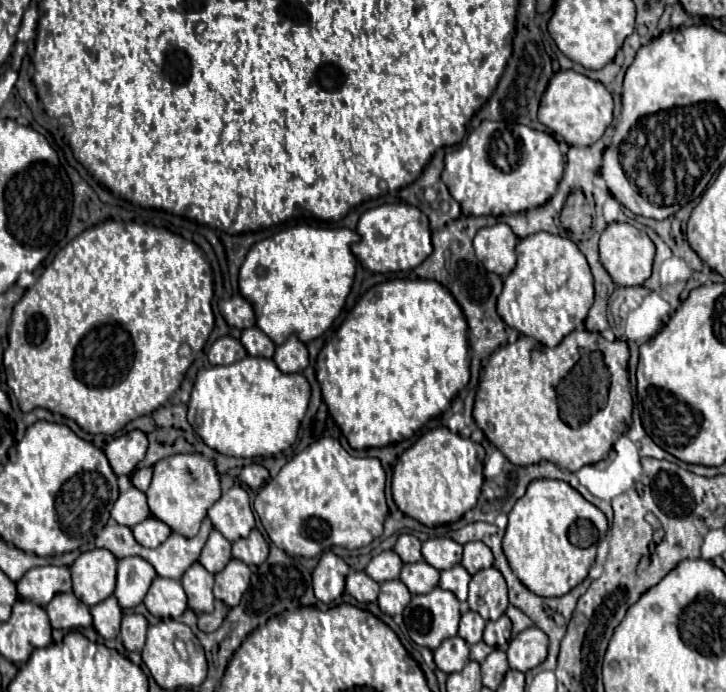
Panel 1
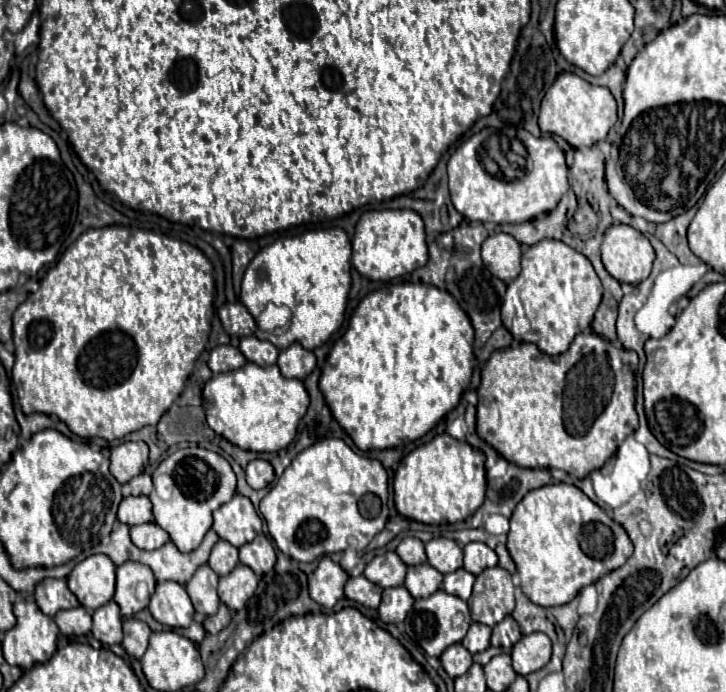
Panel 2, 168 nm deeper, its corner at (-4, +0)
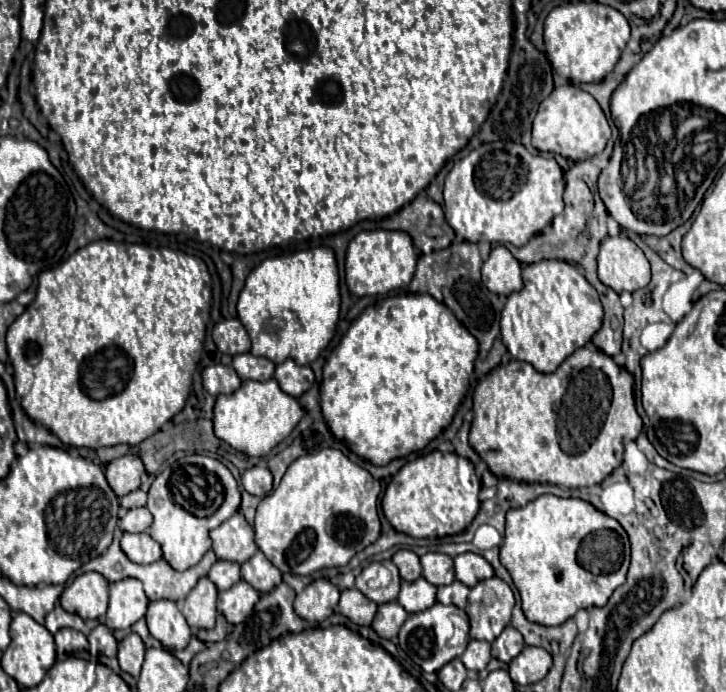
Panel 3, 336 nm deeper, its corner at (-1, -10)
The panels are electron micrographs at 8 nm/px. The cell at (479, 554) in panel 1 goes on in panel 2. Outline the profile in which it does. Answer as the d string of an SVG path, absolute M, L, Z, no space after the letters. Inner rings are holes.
M470 542L464 546L464 568L478 576L482 570L492 568L498 564L498 556L492 548L488 548L482 542Z

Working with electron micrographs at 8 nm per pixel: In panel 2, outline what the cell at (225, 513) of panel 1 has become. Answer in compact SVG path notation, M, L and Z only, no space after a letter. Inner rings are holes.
M236 494L230 502L214 510L212 530L220 536L220 540L240 548L252 542L256 532L262 530L262 520L256 514L252 502L246 496Z

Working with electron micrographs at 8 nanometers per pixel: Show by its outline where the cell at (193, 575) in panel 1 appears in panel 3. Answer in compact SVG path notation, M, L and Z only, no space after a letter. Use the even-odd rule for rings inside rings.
M205 576L181 602L181 612L191 628L213 628L217 616L217 588Z

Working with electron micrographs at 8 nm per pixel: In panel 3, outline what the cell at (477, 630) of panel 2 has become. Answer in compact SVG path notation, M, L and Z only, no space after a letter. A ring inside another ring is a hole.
M471 640L467 650L461 654L461 662L467 666L467 670L483 670L487 662L491 660L491 644L483 640Z

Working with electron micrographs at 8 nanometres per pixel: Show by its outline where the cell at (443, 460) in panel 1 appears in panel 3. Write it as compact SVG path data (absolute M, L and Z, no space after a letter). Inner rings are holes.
M431 452L407 462L389 482L383 496L383 514L397 532L413 538L439 538L463 532L477 516L481 480L473 464L453 452Z

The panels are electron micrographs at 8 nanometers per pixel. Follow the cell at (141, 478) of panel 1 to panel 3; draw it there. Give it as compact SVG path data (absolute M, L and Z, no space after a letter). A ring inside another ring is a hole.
M141 488L139 490L133 490L129 492L127 496L121 498L121 506L123 508L137 508L137 506L145 506L147 502L147 492L143 492Z

